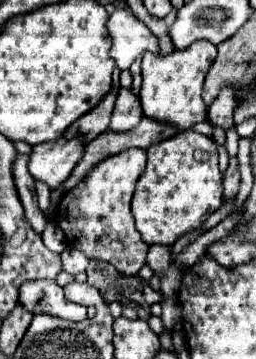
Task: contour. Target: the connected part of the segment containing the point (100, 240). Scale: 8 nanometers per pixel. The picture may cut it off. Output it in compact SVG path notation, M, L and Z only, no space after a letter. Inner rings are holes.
M130 147L122 153L102 159L96 163L88 175L64 195L60 207L56 209L56 221L64 231L68 245L80 249L90 259L102 259L122 271L124 275L138 275L144 267L148 245L142 241L134 227L130 213L130 199L140 173L146 167L146 151Z

